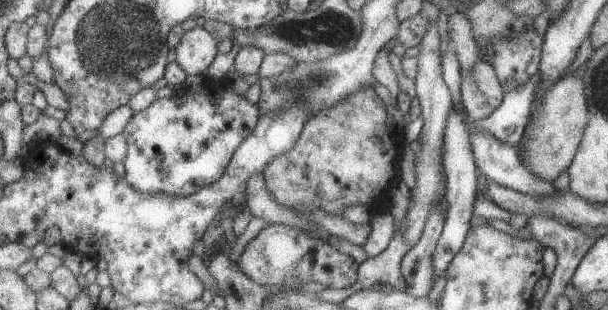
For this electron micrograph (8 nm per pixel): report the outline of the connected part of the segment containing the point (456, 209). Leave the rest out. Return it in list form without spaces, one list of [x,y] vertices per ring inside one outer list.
[[[452,100],[452,112],[448,114],[448,120],[444,128],[444,155],[443,166],[446,171],[446,194],[448,201],[448,212],[446,212],[445,224],[440,235],[436,252],[434,252],[434,279],[440,276],[441,272],[447,270],[450,262],[460,248],[464,244],[465,238],[470,230],[470,220],[474,216],[474,202],[476,202],[476,177],[479,175],[476,164],[474,162],[474,154],[472,154],[472,146],[470,146],[470,134],[468,134],[468,126],[466,126],[466,116],[454,108],[454,100]]]

